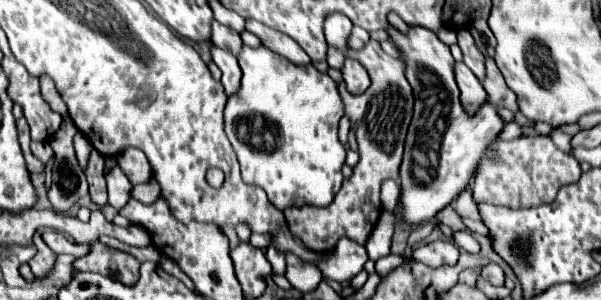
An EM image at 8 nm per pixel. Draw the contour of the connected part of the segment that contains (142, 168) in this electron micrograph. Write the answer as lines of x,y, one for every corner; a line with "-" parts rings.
126,148
116,158
116,162
132,184
144,184
146,180
152,180
152,168
150,168
144,152
140,152
138,148

